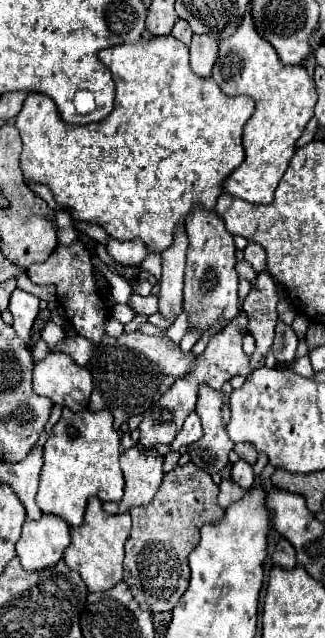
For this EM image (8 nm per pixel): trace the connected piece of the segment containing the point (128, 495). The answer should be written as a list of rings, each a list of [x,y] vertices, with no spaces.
[[[128,448],[120,456],[120,468],[124,472],[124,498],[116,504],[102,504],[108,514],[124,514],[132,506],[148,504],[162,486],[162,456],[150,448]]]

